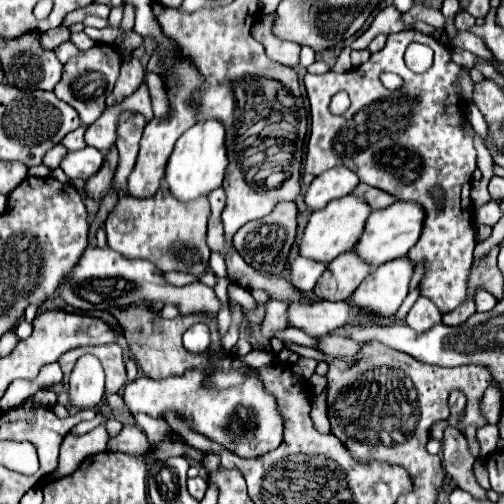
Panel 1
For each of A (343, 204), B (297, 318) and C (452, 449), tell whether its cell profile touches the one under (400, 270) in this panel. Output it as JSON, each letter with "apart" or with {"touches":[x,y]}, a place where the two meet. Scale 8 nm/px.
{"A":"apart","B":{"touches":[351,306]},"C":"apart"}

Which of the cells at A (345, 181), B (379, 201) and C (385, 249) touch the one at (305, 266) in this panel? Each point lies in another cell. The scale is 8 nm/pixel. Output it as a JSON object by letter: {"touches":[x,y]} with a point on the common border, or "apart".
{"A":"apart","B":"apart","C":"apart"}

